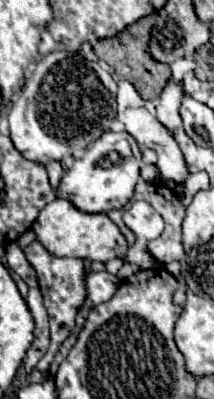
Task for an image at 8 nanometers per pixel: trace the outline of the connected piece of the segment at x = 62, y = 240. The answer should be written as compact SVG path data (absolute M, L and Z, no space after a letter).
M55 199L43 211L39 211L33 221L35 239L53 255L53 257L77 257L87 261L109 261L115 257L123 257L127 251L127 241L123 239L117 225L107 215L83 215L75 211L67 199Z

